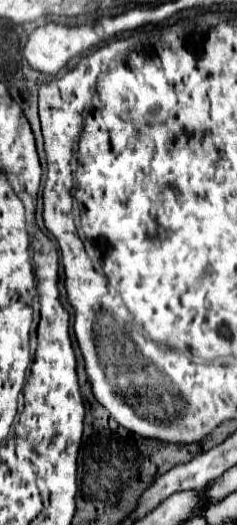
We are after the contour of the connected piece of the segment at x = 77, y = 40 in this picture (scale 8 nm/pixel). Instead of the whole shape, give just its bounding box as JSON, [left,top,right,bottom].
[24,23,104,75]

